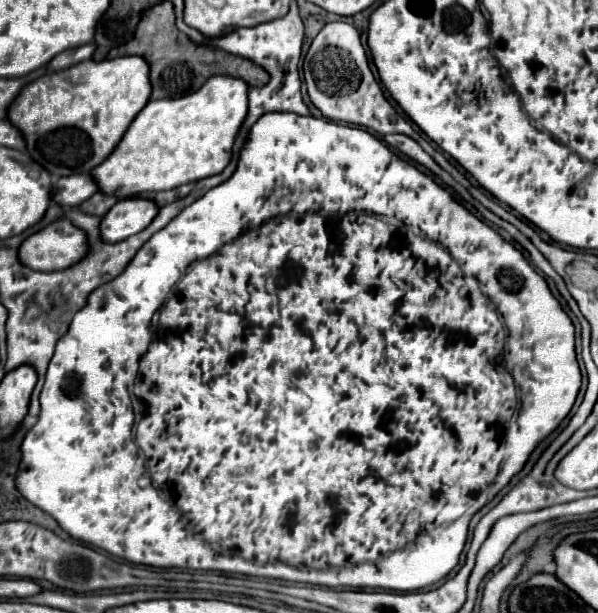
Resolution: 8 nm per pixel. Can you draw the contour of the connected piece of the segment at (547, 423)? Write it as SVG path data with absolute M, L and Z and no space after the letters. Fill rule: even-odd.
M270 112L270 114L264 114L252 126L248 142L244 144L244 150L240 154L236 172L224 184L208 190L200 200L196 200L186 210L182 210L166 228L162 228L158 234L154 234L138 250L138 254L132 258L128 268L118 278L114 278L112 282L108 282L108 284L100 286L98 290L94 290L90 294L86 306L82 310L78 310L78 314L74 314L70 330L58 340L58 346L56 346L54 356L52 356L50 366L48 366L46 380L44 380L44 386L42 386L42 392L40 392L42 410L40 410L38 422L28 430L28 434L26 434L26 438L24 438L22 446L20 446L22 448L22 460L20 460L20 466L18 466L18 472L16 472L16 488L22 494L22 498L26 498L30 504L34 504L36 508L40 508L46 514L50 514L62 526L62 530L66 530L72 538L82 540L82 542L92 544L92 546L98 546L98 548L102 548L102 550L106 550L106 552L110 552L114 556L130 556L132 560L128 560L128 562L132 562L132 564L144 564L144 566L155 567L156 569L179 568L182 570L246 568L246 570L218 570L218 572L246 574L246 576L258 576L258 578L276 578L276 580L316 584L316 586L384 588L384 590L396 590L396 592L414 592L414 590L422 590L422 588L428 588L428 586L440 582L458 564L460 554L464 550L464 544L468 540L468 522L470 522L470 518L482 506L486 506L488 502L494 500L494 496L526 466L526 462L530 460L530 456L536 450L536 446L544 438L548 438L560 426L560 422L572 410L572 406L576 402L576 396L578 396L578 390L580 390L580 368L578 368L576 352L574 352L574 324L572 324L570 316L562 310L560 302L548 290L546 280L538 272L532 270L532 266L526 262L526 258L522 256L520 250L516 250L510 242L506 242L488 224L484 224L474 214L470 214L462 204L458 204L450 196L450 192L446 192L442 186L438 186L430 176L426 176L424 172L416 170L408 162L400 160L396 154L392 154L388 150L388 146L384 142L380 142L376 136L368 134L366 130L342 126L342 124L330 122L326 118L298 116L298 114L290 114L290 112ZM254 284L262 288L262 290L258 288L258 292L262 292L262 296L266 296L266 298L250 298L250 294L254 294L254 290L256 290ZM504 346L512 346L508 350L508 364L514 364L514 380L516 380L516 384L518 384L518 388L522 392L522 406L520 406L518 420L516 420L518 422L518 438L516 438L514 446L506 446L506 452L504 452L504 434L506 434L508 422L510 422L510 418L514 414L514 408L516 408L516 386L514 386L514 380L512 380L510 372L504 366ZM130 384L134 384L134 396L142 404L142 418L140 418L140 422L136 426L134 440L132 440L134 412L132 412L130 394L128 394L128 386Z

